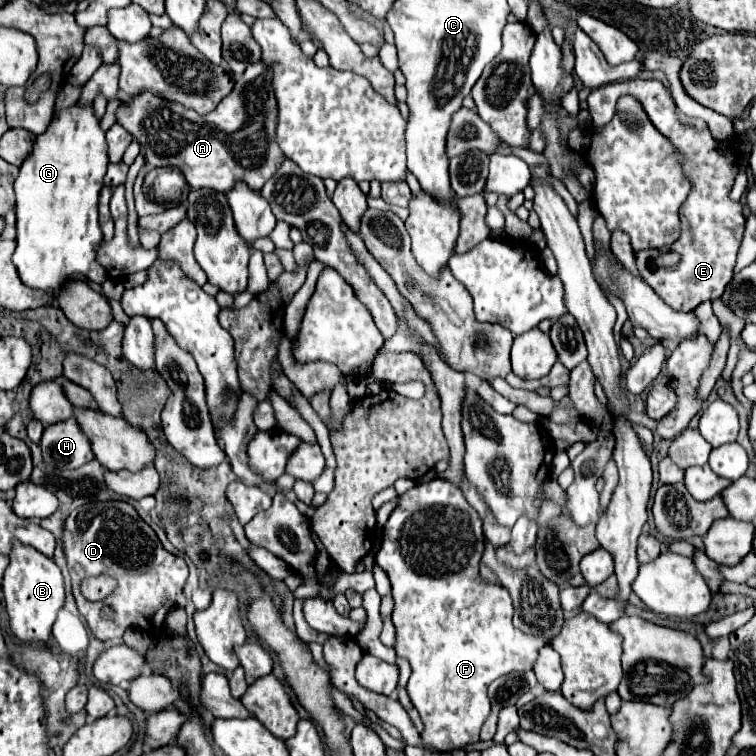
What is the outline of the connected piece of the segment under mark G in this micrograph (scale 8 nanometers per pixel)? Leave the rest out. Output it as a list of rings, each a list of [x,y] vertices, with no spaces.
[[[78,102],[66,110],[60,110],[52,116],[46,132],[36,136],[32,152],[22,162],[20,172],[14,180],[16,192],[16,228],[18,228],[18,246],[12,256],[22,282],[36,290],[58,292],[70,274],[80,272],[88,274],[96,264],[96,248],[102,242],[102,230],[98,224],[98,194],[102,180],[108,168],[108,150],[106,136],[100,128],[100,120],[94,114],[94,106],[78,106]]]

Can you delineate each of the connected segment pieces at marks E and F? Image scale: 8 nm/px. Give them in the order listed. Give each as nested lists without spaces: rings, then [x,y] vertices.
[[[626,80],[626,82],[614,82],[606,84],[602,88],[596,88],[588,96],[588,110],[592,114],[592,120],[596,126],[604,126],[612,120],[616,110],[616,100],[624,94],[630,94],[638,98],[648,114],[648,118],[654,122],[654,126],[670,138],[670,142],[676,146],[678,152],[686,156],[686,174],[692,178],[692,192],[686,198],[686,202],[680,206],[682,214],[682,234],[674,242],[676,252],[680,254],[682,262],[672,268],[654,268],[654,256],[660,254],[660,250],[642,250],[636,252],[636,266],[640,270],[640,276],[646,284],[654,288],[654,292],[672,308],[678,312],[692,312],[696,306],[700,306],[706,300],[720,298],[732,280],[736,254],[742,242],[744,224],[746,218],[742,214],[742,204],[734,202],[730,198],[730,190],[734,186],[734,178],[738,176],[742,162],[748,160],[746,152],[742,150],[742,142],[738,136],[732,136],[726,142],[726,148],[720,148],[722,144],[712,136],[712,132],[696,130],[694,126],[686,126],[680,122],[676,104],[670,96],[670,92],[664,88],[660,80]]]
[[[436,478],[436,480],[426,482],[426,484],[416,484],[414,488],[410,488],[406,494],[402,494],[398,498],[398,506],[392,510],[388,522],[384,524],[384,542],[382,542],[382,548],[380,548],[378,556],[376,556],[376,562],[388,574],[390,584],[392,584],[392,598],[394,598],[392,624],[396,628],[396,646],[394,646],[394,650],[396,650],[398,656],[408,658],[408,662],[412,666],[412,676],[408,680],[408,694],[410,694],[410,700],[412,700],[414,708],[420,712],[422,722],[426,726],[426,730],[422,732],[422,738],[424,738],[426,746],[434,746],[440,752],[450,752],[450,750],[462,748],[468,742],[478,742],[480,740],[480,728],[482,728],[484,720],[490,714],[490,700],[486,696],[488,684],[492,680],[496,680],[498,676],[504,676],[504,674],[510,674],[510,672],[532,670],[532,664],[534,664],[534,660],[538,656],[538,650],[546,644],[542,636],[526,634],[526,632],[518,630],[512,624],[512,598],[510,598],[510,592],[504,586],[500,588],[500,586],[484,582],[480,578],[478,564],[480,564],[482,552],[484,552],[484,534],[482,534],[482,520],[480,520],[478,512],[466,502],[462,490],[458,486],[454,486],[454,482],[446,482],[446,478]]]

